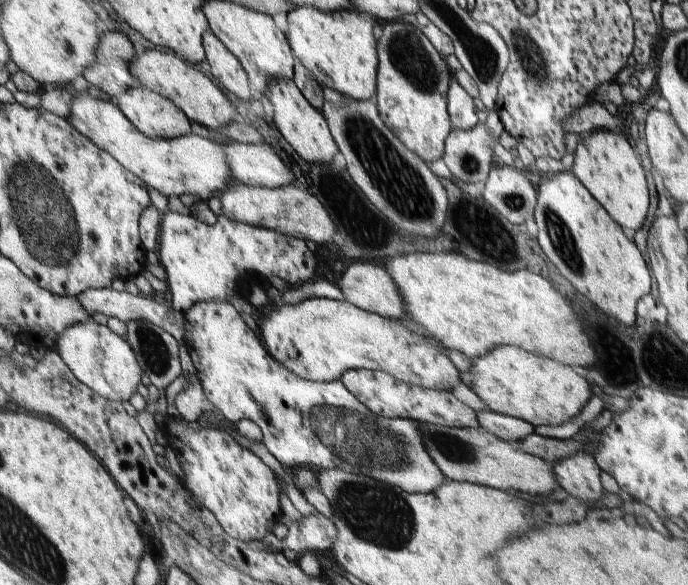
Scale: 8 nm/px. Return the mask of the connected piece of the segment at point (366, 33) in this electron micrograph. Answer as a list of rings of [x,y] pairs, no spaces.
[[[291,8],[283,18],[287,20],[285,38],[289,42],[289,48],[295,54],[295,60],[303,64],[323,88],[337,90],[345,98],[357,102],[375,98],[379,60],[377,60],[377,26],[373,22],[373,16],[355,14],[355,12],[321,12],[315,8]]]

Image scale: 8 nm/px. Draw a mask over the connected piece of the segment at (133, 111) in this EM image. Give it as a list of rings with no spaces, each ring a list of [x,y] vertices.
[[[127,88],[117,96],[117,106],[129,122],[149,138],[179,138],[189,136],[189,118],[171,100],[147,88]]]

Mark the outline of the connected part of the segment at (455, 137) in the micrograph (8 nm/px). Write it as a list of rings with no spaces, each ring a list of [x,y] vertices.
[[[485,124],[471,130],[451,130],[445,138],[443,162],[447,176],[463,184],[485,182],[493,166],[493,144],[497,138]]]

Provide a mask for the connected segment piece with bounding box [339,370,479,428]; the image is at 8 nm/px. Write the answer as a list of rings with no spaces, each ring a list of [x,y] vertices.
[[[347,370],[339,380],[363,406],[367,406],[377,416],[413,420],[419,424],[435,424],[435,426],[447,426],[447,428],[479,428],[475,410],[455,400],[449,392],[413,386],[397,380],[387,372],[373,372],[373,370]]]

